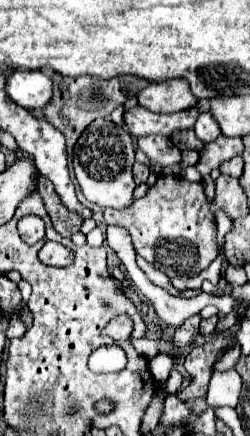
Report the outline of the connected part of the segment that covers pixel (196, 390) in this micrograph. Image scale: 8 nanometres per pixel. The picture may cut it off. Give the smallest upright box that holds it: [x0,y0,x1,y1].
[179,339,233,401]

